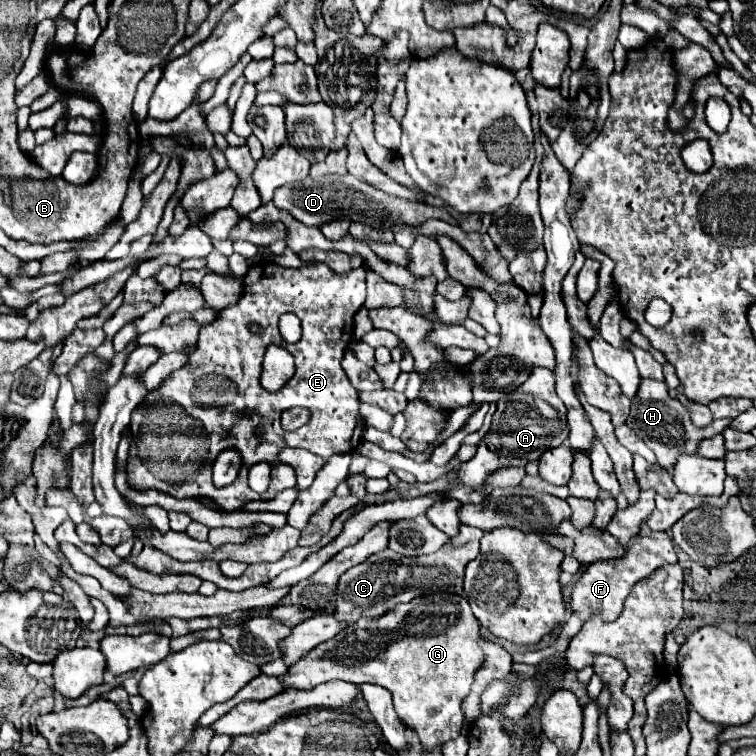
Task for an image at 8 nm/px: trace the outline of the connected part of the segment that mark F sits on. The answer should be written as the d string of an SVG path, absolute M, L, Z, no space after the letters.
M641 523L641 531L635 537L631 537L623 557L609 559L609 561L595 561L587 567L587 571L581 575L581 579L573 587L571 607L573 611L579 613L583 621L587 621L593 613L601 613L605 621L615 621L623 609L623 601L629 595L631 587L639 579L647 577L657 567L667 563L677 563L673 539L667 533L655 533L645 523Z

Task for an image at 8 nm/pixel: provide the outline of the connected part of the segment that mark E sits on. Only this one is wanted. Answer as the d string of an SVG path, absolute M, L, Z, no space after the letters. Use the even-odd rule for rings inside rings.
M261 261L261 263L255 263L247 277L243 279L243 295L239 299L239 303L223 309L217 313L217 319L209 325L205 325L199 333L197 347L193 353L189 355L189 365L193 367L193 372L207 373L200 377L196 377L197 385L193 388L195 392L189 391L191 400L192 395L200 395L200 404L194 407L194 404L190 404L190 401L181 405L182 409L189 416L197 419L201 424L211 427L216 427L216 420L220 414L225 411L225 417L227 417L227 425L223 425L223 429L212 429L209 431L209 453L207 455L217 455L221 449L237 449L241 453L241 459L243 459L243 465L241 465L241 471L239 471L239 477L227 485L227 487L221 487L221 489L215 489L215 485L211 483L211 475L209 479L203 479L203 481L193 481L193 487L191 487L191 497L209 497L213 499L219 509L225 509L225 511L237 511L245 501L249 499L261 499L259 493L251 491L249 485L247 485L247 471L251 465L259 463L259 461L267 461L271 463L273 471L271 471L271 489L267 493L279 493L287 487L295 487L297 479L295 479L295 471L293 467L285 465L285 463L279 463L277 461L277 453L283 449L283 447L301 447L301 449L307 449L323 459L329 459L331 455L337 455L337 453L351 453L351 449L355 449L361 441L361 435L365 431L365 421L361 419L359 415L359 397L357 397L357 391L355 387L351 385L351 381L345 377L345 371L341 369L341 357L345 355L345 349L353 337L353 315L359 311L359 307L365 303L365 269L355 269L351 273L345 273L345 275L337 275L333 273L325 263L317 263L313 267L305 267L305 269L285 269L277 263L267 263L267 261ZM281 313L295 313L299 319L301 319L301 327L303 327L303 337L289 345L281 339L279 335L279 329L277 329L277 321L279 321L279 315ZM247 323L263 323L263 333L261 335L251 335L249 329L247 329ZM267 345L281 345L281 347L287 347L292 355L295 355L295 375L287 381L287 385L283 385L277 393L269 393L265 391L261 385L259 385L259 375L261 375L261 361L263 361L263 355L265 355L265 349ZM231 397L237 399L237 403L231 401ZM289 407L309 407L309 411L313 411L309 423L297 431L285 431L279 423L279 413L289 409Z

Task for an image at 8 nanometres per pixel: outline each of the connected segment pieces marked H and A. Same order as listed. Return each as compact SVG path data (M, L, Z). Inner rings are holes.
M641 379L639 391L631 401L631 413L627 417L627 425L647 443L649 449L653 449L653 453L657 455L657 463L665 469L675 465L677 455L695 453L697 441L721 433L725 427L731 425L731 421L733 419L715 419L705 429L695 427L691 421L687 421L687 409L677 399L669 397L667 385L663 381L653 381L653 379Z
M533 367L529 379L523 385L519 385L511 393L511 397L501 399L497 403L491 429L481 439L475 457L461 465L457 483L479 487L481 483L485 483L491 469L499 469L505 465L525 465L527 461L539 459L541 453L545 453L547 449L563 445L567 433L569 427L565 425L565 405L555 393L553 373L545 367Z

